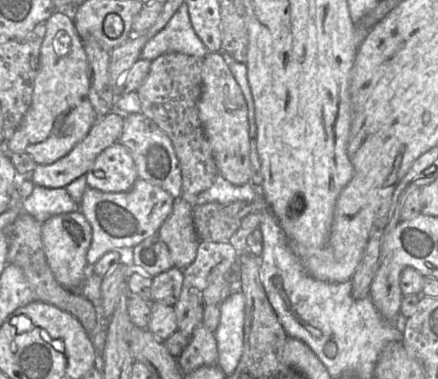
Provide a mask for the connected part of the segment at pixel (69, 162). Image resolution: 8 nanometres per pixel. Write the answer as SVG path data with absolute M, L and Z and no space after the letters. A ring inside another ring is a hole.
M112 110L103 117L98 117L87 135L76 144L64 157L47 165L36 165L29 178L35 185L47 188L65 188L72 181L86 173L92 167L96 157L107 147L120 141L123 131L125 115L119 111Z

